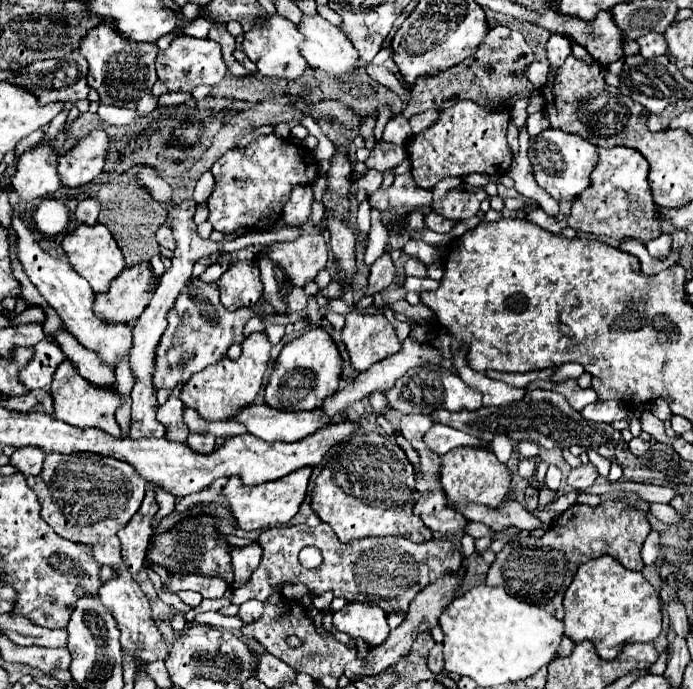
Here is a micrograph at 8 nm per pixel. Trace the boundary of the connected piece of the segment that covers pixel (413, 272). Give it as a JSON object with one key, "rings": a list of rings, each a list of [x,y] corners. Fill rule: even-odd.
{"rings":[[[408,258],[404,262],[404,272],[406,272],[406,276],[420,276],[422,278],[422,276],[426,276],[426,266],[416,258]]]}

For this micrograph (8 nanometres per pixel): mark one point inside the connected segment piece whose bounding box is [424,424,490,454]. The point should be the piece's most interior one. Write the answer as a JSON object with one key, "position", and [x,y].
{"position":[440,439]}

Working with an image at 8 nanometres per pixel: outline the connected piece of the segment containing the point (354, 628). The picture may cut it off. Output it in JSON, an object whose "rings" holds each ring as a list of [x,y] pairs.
{"rings":[[[348,602],[334,614],[334,628],[352,638],[362,638],[370,646],[378,646],[388,638],[386,612],[364,602]]]}

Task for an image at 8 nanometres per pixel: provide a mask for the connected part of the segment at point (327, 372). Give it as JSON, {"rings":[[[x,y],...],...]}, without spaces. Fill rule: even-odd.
{"rings":[[[322,328],[308,330],[304,336],[288,342],[282,348],[278,360],[274,362],[274,370],[264,390],[266,404],[272,406],[274,410],[288,410],[288,412],[318,410],[324,398],[332,396],[338,390],[340,370],[342,358],[338,354],[336,344],[326,334],[326,330]]]}

